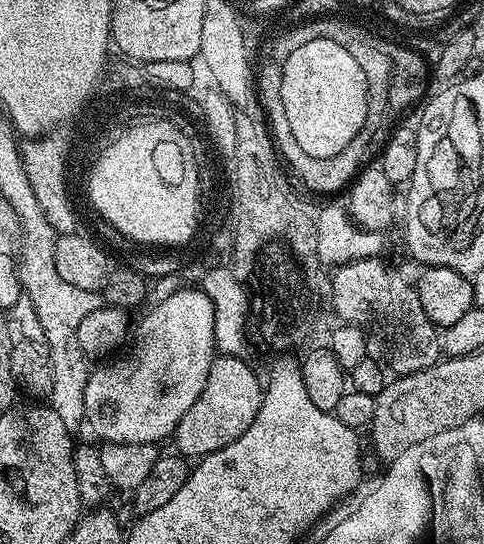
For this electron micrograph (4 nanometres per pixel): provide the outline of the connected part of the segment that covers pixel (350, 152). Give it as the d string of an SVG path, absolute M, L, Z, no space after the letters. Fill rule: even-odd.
M264 111L263 119L268 126L269 134L273 136L273 146L277 149L277 154L283 160L284 166L295 176L296 182L302 188L314 191L317 195L329 195L325 197L337 197L337 194L344 192L357 178L357 172L366 166L369 155L369 145L373 141L372 126L366 125L358 135L335 157L330 159L320 159L311 157L311 153L303 153L298 139L291 134L291 124L287 121L287 113L283 111Z

